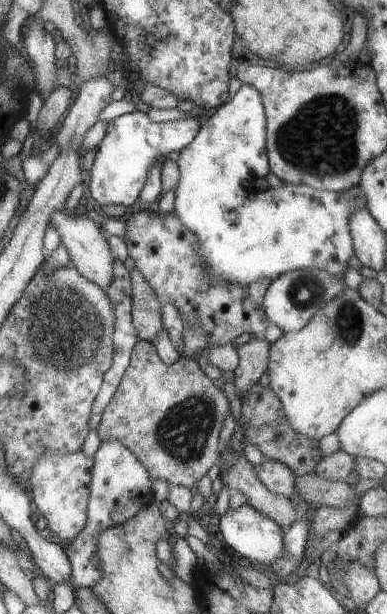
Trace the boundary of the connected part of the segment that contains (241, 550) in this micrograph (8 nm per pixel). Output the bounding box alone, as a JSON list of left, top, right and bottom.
[216,504,283,568]

